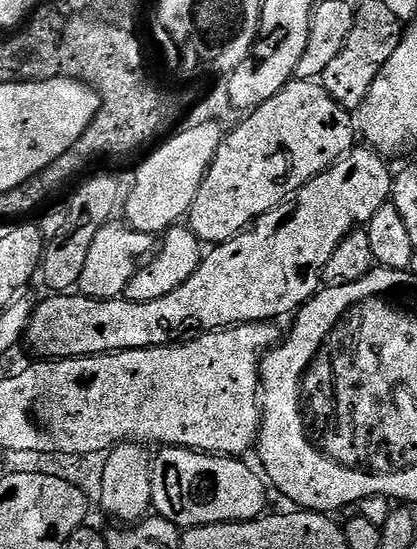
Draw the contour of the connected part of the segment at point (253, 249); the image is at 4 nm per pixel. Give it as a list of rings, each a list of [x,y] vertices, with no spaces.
[[[352,147],[333,167],[314,176],[300,192],[259,217],[252,227],[224,244],[214,245],[199,261],[197,270],[193,270],[177,290],[169,290],[169,294],[153,298],[153,302],[133,302],[126,298],[91,300],[82,294],[51,294],[48,300],[40,299],[35,313],[27,321],[25,344],[27,340],[28,346],[39,355],[36,357],[68,360],[74,356],[103,356],[106,352],[161,348],[170,345],[178,337],[175,336],[178,332],[191,332],[194,328],[217,332],[220,328],[235,328],[239,324],[262,324],[278,321],[278,316],[290,317],[319,291],[324,283],[325,266],[345,234],[367,225],[373,214],[390,201],[393,168],[374,148],[359,147]]]

